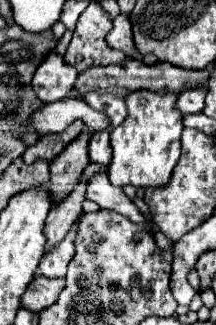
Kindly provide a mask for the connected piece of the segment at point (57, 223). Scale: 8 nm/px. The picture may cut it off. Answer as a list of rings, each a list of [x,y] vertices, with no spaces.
[[[89,165],[85,169],[85,177],[81,179],[81,183],[77,185],[75,193],[71,193],[63,203],[55,205],[49,215],[47,215],[47,221],[45,221],[45,251],[51,251],[63,237],[65,233],[69,231],[69,225],[81,215],[81,203],[85,201],[85,185],[89,181],[89,177],[93,173],[97,173],[97,169],[107,169],[103,165]]]

